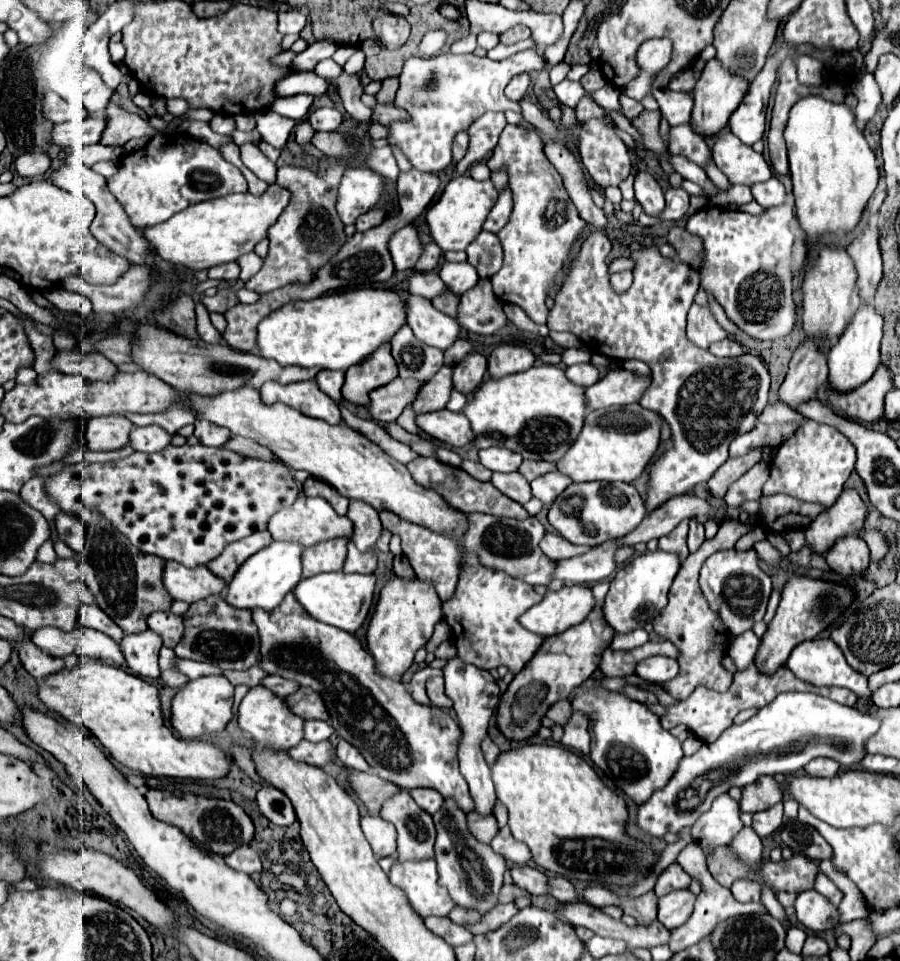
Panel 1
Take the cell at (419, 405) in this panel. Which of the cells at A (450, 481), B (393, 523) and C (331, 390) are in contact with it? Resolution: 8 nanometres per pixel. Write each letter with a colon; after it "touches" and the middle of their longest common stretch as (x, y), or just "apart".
A: apart
B: apart
C: apart

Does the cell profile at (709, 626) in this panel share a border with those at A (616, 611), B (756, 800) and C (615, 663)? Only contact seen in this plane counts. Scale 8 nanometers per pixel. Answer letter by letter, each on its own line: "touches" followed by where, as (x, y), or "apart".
A: touches (667, 594)
B: apart
C: touches (672, 645)

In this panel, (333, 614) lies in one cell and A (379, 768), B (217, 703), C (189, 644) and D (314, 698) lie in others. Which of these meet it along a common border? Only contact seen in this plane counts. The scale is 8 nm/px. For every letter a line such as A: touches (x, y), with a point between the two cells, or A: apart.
A: touches (318, 619)
B: apart
C: apart
D: apart

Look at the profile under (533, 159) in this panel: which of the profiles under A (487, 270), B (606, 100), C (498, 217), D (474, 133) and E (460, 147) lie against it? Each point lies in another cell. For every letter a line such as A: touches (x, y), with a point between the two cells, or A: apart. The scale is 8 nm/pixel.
A: touches (503, 254)
B: apart
C: touches (511, 207)
D: touches (497, 142)
E: apart

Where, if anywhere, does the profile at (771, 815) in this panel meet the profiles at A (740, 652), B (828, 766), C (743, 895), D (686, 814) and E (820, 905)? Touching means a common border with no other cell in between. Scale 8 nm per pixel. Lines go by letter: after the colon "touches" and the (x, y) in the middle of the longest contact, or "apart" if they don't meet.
A: apart
B: apart
C: apart
D: apart
E: apart

